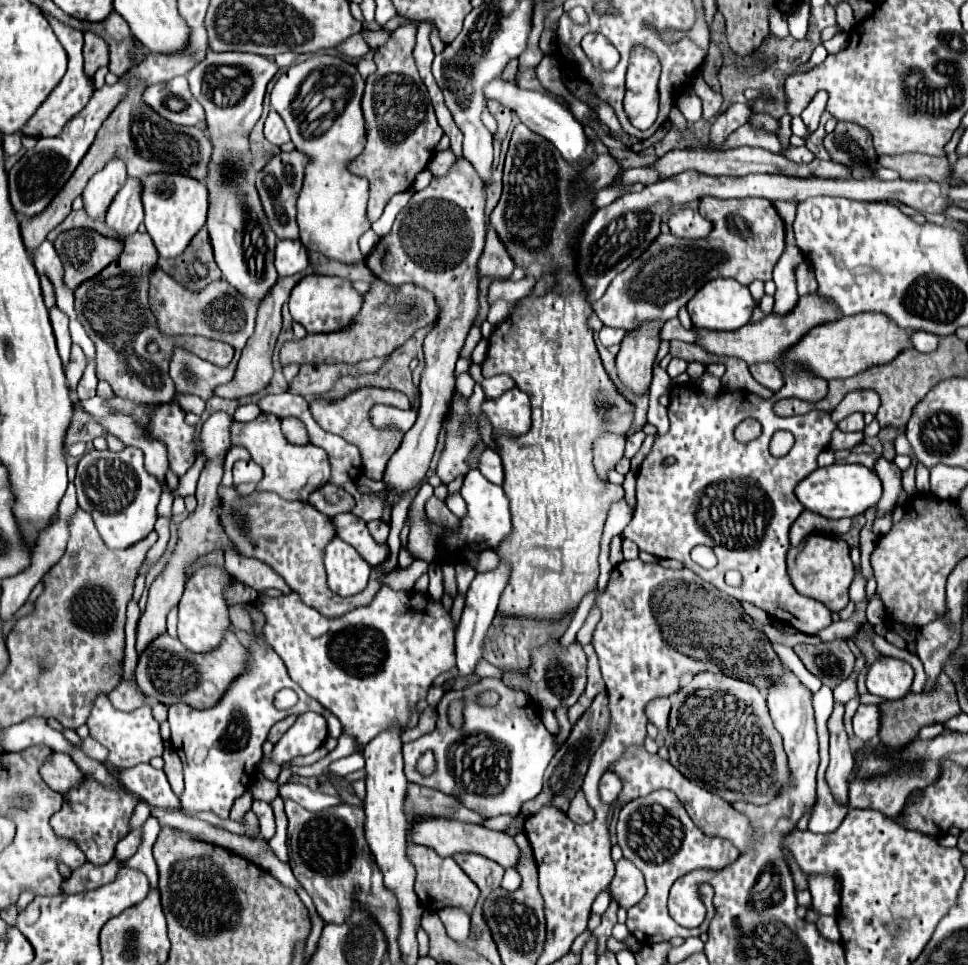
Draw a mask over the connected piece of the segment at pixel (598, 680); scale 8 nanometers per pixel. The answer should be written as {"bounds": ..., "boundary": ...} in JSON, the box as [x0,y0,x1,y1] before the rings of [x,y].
{"bounds":[584,644,604,698],"boundary":[[[592,644],[586,645],[584,652],[587,657],[587,685],[584,696],[594,698],[596,694],[604,692],[604,680],[602,680],[602,674],[600,674],[600,668],[598,668],[598,657]]]}

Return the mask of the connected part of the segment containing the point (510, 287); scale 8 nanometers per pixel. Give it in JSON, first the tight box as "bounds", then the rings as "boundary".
{"bounds":[488,276,536,302],"boundary":[[[526,276],[526,278],[518,280],[518,282],[510,282],[510,280],[506,280],[506,282],[492,282],[490,288],[488,288],[490,302],[498,300],[498,296],[504,298],[504,300],[508,300],[508,302],[520,300],[520,298],[524,298],[534,288],[534,282],[536,280],[530,278],[530,276]]]}

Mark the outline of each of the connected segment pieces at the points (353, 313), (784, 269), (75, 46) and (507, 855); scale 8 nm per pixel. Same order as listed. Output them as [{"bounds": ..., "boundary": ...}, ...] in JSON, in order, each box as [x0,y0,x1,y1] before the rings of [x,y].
[{"bounds":[290,274,364,334],"boundary":[[[310,274],[308,278],[302,278],[290,296],[290,314],[294,322],[302,324],[308,334],[330,334],[346,330],[352,320],[358,316],[360,308],[364,304],[364,296],[352,288],[350,280],[338,278],[338,276],[322,276],[322,274]]]},{"bounds":[774,246,802,314],"boundary":[[[786,246],[780,262],[774,268],[774,284],[776,284],[774,312],[776,314],[790,312],[798,302],[794,272],[800,262],[802,262],[802,252],[796,246]]]},{"bounds":[22,16,92,138],"boundary":[[[54,16],[48,18],[50,26],[54,28],[54,34],[56,38],[60,40],[60,44],[64,46],[66,54],[68,54],[68,70],[66,74],[62,76],[62,80],[58,82],[58,86],[48,94],[48,98],[40,104],[40,108],[34,112],[34,116],[26,122],[26,126],[22,128],[22,134],[24,136],[34,136],[34,138],[46,138],[46,136],[56,136],[60,134],[60,130],[64,128],[64,124],[68,120],[72,120],[82,108],[84,104],[88,104],[88,98],[92,96],[92,80],[84,74],[84,60],[82,60],[82,32],[80,30],[74,30],[62,22],[58,22]]]},{"bounds":[412,818,520,868],"boundary":[[[426,818],[426,820],[416,822],[412,828],[412,842],[428,846],[428,848],[436,850],[436,854],[440,854],[440,856],[454,856],[460,852],[480,854],[488,860],[494,860],[502,868],[516,868],[516,864],[520,860],[520,850],[516,846],[514,838],[508,838],[504,832],[488,830],[478,824],[452,822],[452,820],[444,820],[444,818]]]}]

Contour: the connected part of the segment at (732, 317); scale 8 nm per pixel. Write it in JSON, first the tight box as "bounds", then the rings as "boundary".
{"bounds":[686,278,754,330],"boundary":[[[716,278],[706,282],[694,298],[686,304],[686,310],[692,318],[692,324],[696,328],[708,328],[708,330],[736,330],[750,322],[752,310],[754,310],[754,298],[746,286],[740,286],[736,280],[724,280]]]}

